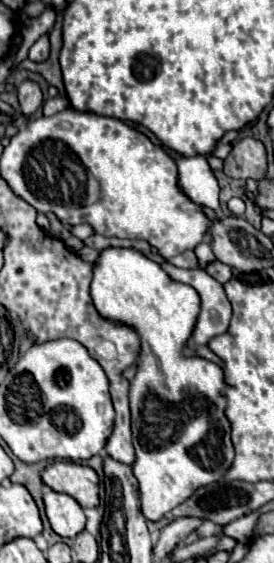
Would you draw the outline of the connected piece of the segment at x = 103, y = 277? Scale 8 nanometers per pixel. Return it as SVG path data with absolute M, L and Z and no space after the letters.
M106 248L96 262L90 292L100 316L134 328L142 338L138 374L130 384L132 444L136 452L132 472L140 484L140 510L144 518L158 522L164 514L182 504L198 486L222 480L230 468L234 448L230 442L230 422L224 416L224 408L234 388L224 384L224 374L218 364L186 352L186 340L190 338L200 312L200 298L192 286L172 282L158 262L132 248Z

